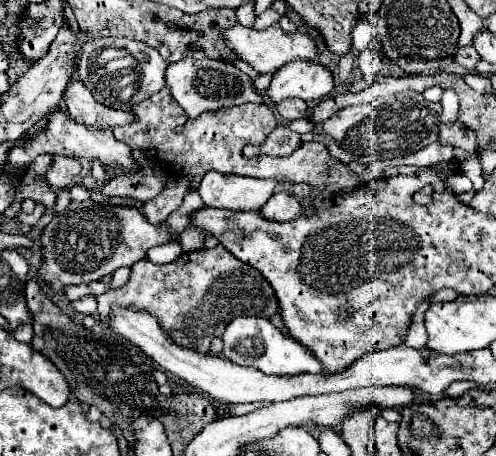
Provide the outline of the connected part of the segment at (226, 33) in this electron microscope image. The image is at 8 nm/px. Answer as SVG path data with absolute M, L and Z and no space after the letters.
M237 24L237 26L221 30L221 40L225 42L225 46L229 50L233 50L239 58L243 58L257 72L275 72L291 60L317 60L315 42L309 36L305 36L301 32L285 34L279 24L271 24L267 30L261 30L261 32Z

